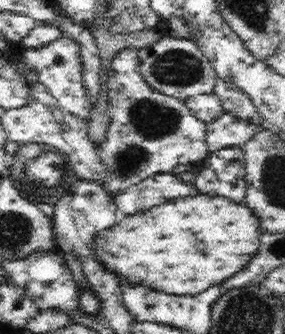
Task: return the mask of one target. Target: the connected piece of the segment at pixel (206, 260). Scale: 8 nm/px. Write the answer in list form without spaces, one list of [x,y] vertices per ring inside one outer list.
[[[201,194],[201,196],[179,198],[177,202],[155,206],[151,210],[127,216],[125,220],[122,216],[119,220],[121,222],[107,228],[105,232],[97,232],[93,236],[93,242],[95,242],[95,246],[91,248],[93,259],[107,272],[115,274],[121,282],[143,286],[153,292],[167,292],[167,294],[179,294],[179,296],[201,294],[207,288],[243,270],[243,266],[253,258],[259,246],[257,244],[259,224],[253,212],[223,196]]]

